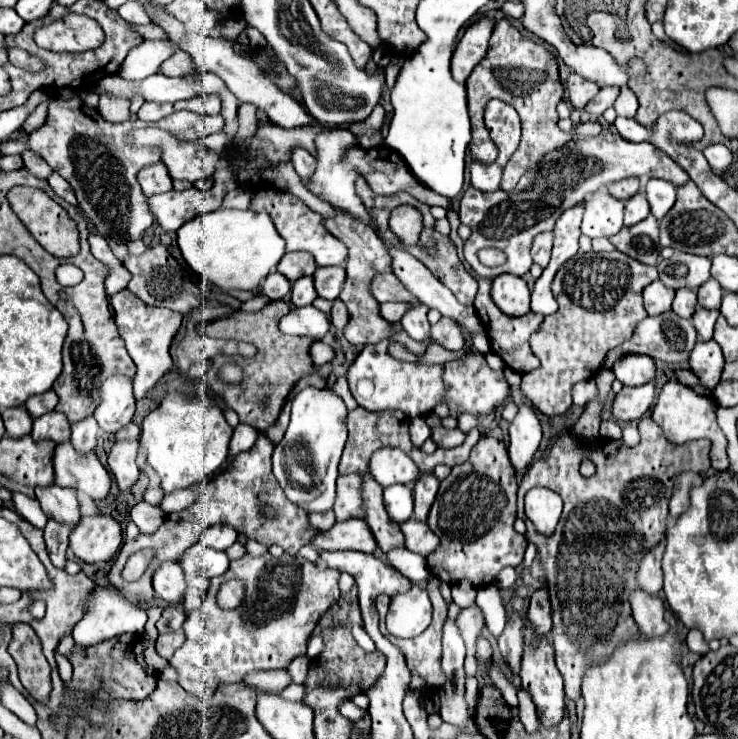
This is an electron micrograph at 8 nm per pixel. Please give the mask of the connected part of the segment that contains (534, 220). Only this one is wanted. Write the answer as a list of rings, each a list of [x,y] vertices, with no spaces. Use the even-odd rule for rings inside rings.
[[[604,128],[594,138],[580,138],[572,140],[566,146],[550,152],[544,156],[542,164],[538,168],[532,168],[526,172],[526,176],[520,178],[516,184],[516,190],[512,192],[478,192],[476,188],[468,188],[460,200],[460,222],[468,224],[472,234],[464,242],[464,258],[472,266],[472,270],[482,278],[496,278],[498,274],[516,274],[524,276],[530,266],[530,248],[536,234],[548,232],[554,228],[558,216],[578,204],[578,200],[584,200],[586,194],[596,192],[602,184],[608,186],[612,182],[618,182],[622,178],[630,176],[648,176],[648,178],[662,178],[666,182],[672,182],[674,186],[686,184],[690,178],[688,174],[670,160],[662,150],[654,148],[648,142],[628,142],[618,132],[612,132],[610,128]],[[496,246],[506,252],[508,262],[498,268],[488,268],[480,264],[478,250]]]

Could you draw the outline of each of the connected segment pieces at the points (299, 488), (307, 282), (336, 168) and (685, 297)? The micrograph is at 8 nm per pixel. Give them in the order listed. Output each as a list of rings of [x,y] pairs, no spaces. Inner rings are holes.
[[[306,386],[292,398],[290,424],[274,448],[272,468],[288,500],[308,512],[326,512],[334,506],[338,462],[346,442],[346,414],[342,398],[328,386]]]
[[[302,276],[302,278],[298,278],[294,284],[292,284],[292,298],[290,298],[290,302],[294,304],[294,306],[310,306],[316,298],[318,298],[318,294],[316,294],[316,290],[314,290],[314,280],[312,280],[312,276]]]
[[[340,128],[340,130],[334,130],[330,134],[320,134],[318,140],[316,140],[316,148],[318,148],[318,168],[314,172],[314,176],[306,182],[306,188],[312,190],[318,198],[322,198],[324,202],[336,206],[336,208],[344,208],[344,210],[350,210],[354,216],[358,216],[362,222],[368,222],[370,226],[372,220],[370,220],[370,214],[366,212],[362,200],[358,198],[356,190],[354,190],[354,180],[356,180],[356,172],[354,168],[348,168],[348,164],[342,164],[342,156],[346,152],[346,148],[354,146],[354,134],[350,134],[346,128]]]
[[[676,290],[676,298],[672,304],[672,310],[682,318],[692,318],[696,310],[696,292],[694,290]]]

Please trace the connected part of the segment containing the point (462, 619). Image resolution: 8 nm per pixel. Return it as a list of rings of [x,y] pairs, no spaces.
[[[474,604],[470,608],[464,608],[458,616],[458,630],[466,646],[466,656],[464,661],[464,670],[468,676],[474,676],[477,672],[477,663],[475,660],[476,639],[478,634],[484,628],[484,616],[480,608]]]

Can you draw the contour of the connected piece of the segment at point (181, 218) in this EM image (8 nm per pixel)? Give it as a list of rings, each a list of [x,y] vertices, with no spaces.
[[[224,164],[216,170],[216,182],[210,192],[200,192],[196,186],[188,190],[170,190],[164,194],[150,196],[150,208],[158,220],[158,224],[166,232],[176,232],[182,224],[192,220],[198,214],[212,212],[220,208],[222,198],[228,190],[234,190],[238,186],[234,174],[224,168]]]

